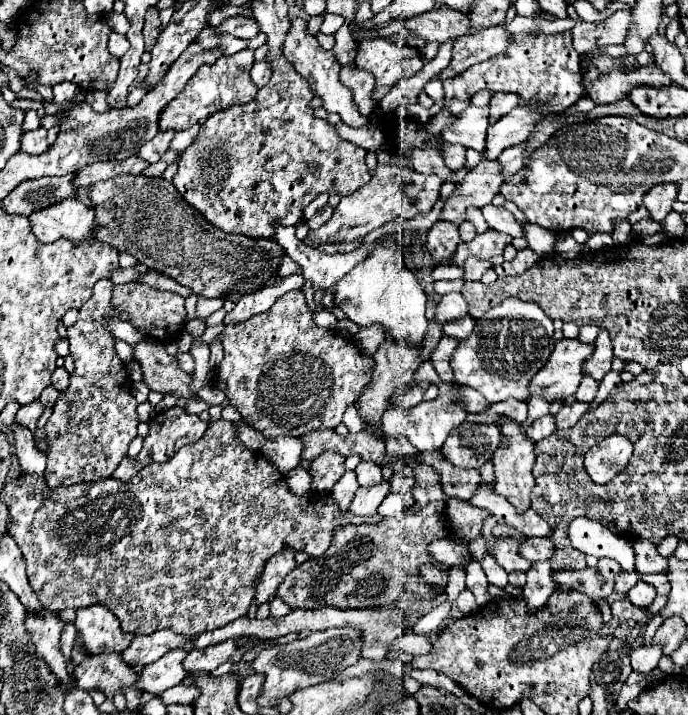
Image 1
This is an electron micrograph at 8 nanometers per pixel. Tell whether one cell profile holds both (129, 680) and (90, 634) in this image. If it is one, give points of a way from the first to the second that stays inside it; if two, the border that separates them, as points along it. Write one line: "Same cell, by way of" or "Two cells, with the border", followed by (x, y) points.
Two cells, with the border (77, 640), (79, 640), (81, 650), (83, 652), (89, 653), (90, 655), (113, 653), (120, 654), (122, 656)

